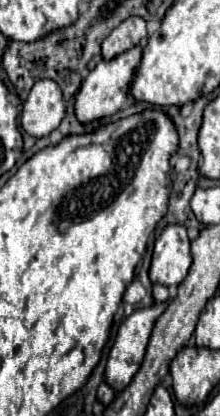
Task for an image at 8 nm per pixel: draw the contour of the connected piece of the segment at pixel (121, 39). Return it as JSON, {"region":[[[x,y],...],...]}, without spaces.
{"region":[[[131,16],[125,22],[121,22],[105,40],[101,46],[101,56],[103,60],[111,60],[115,56],[119,56],[125,50],[131,50],[135,46],[141,44],[141,40],[147,38],[147,28],[145,28],[145,20]]]}

